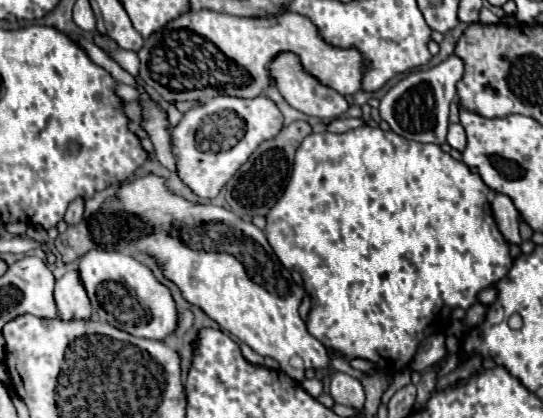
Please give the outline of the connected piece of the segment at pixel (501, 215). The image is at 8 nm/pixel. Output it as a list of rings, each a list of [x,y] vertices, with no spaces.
[[[498,193],[494,195],[492,199],[492,213],[494,213],[494,219],[496,219],[496,225],[500,229],[500,233],[504,235],[504,239],[508,243],[514,243],[514,245],[522,245],[522,239],[518,235],[518,223],[520,223],[520,217],[518,217],[518,211],[516,207],[512,205],[512,201]]]

